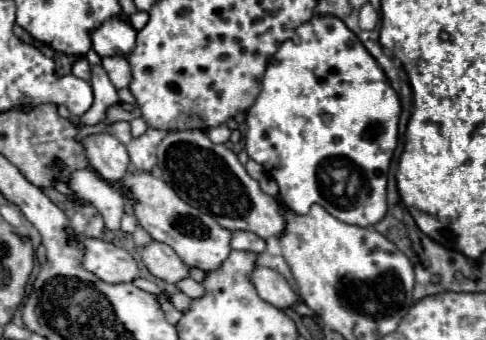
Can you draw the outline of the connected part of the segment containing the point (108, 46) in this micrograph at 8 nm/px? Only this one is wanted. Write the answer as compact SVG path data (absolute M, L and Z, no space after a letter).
M111 18L107 22L103 22L97 30L91 32L91 40L93 40L93 50L101 56L123 56L127 58L127 54L135 48L135 28L119 18Z

